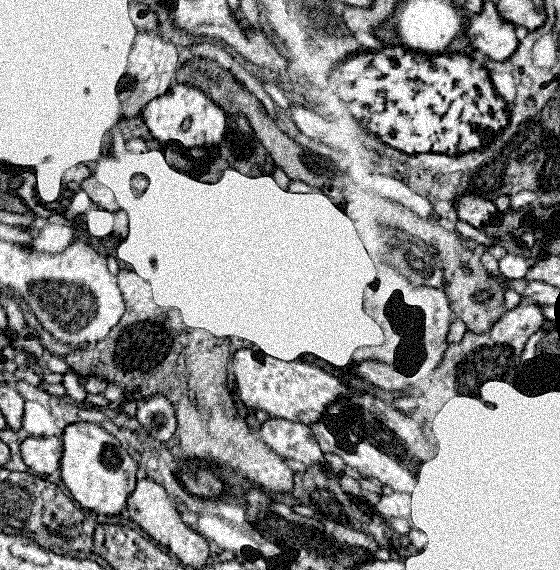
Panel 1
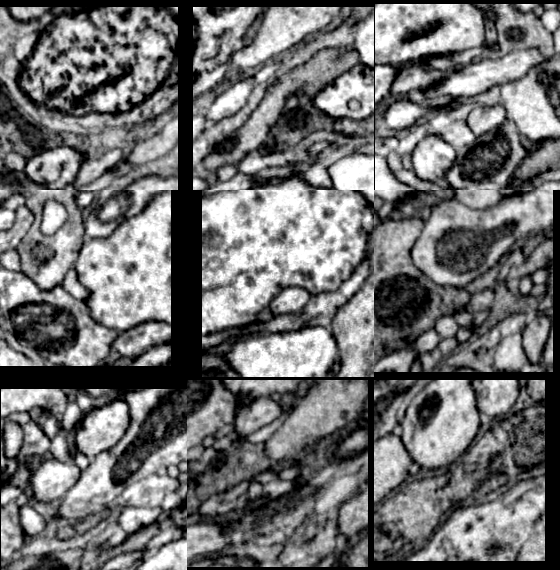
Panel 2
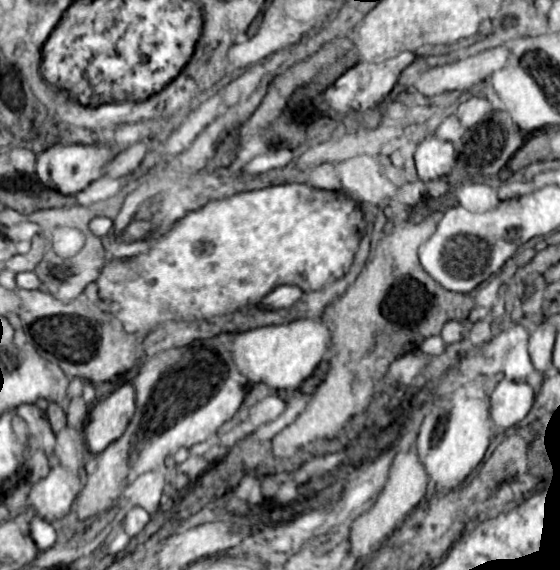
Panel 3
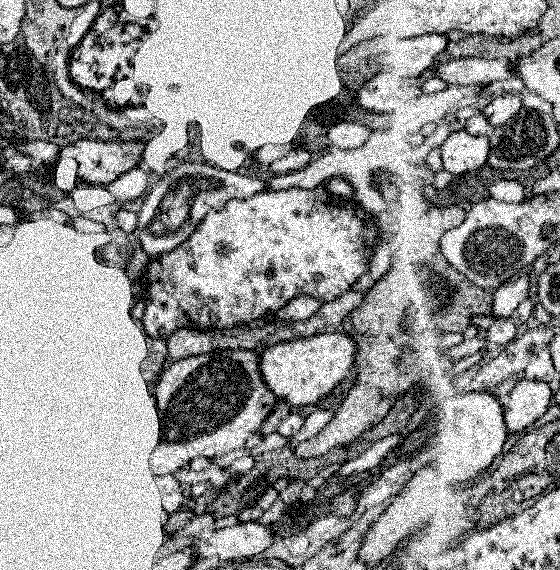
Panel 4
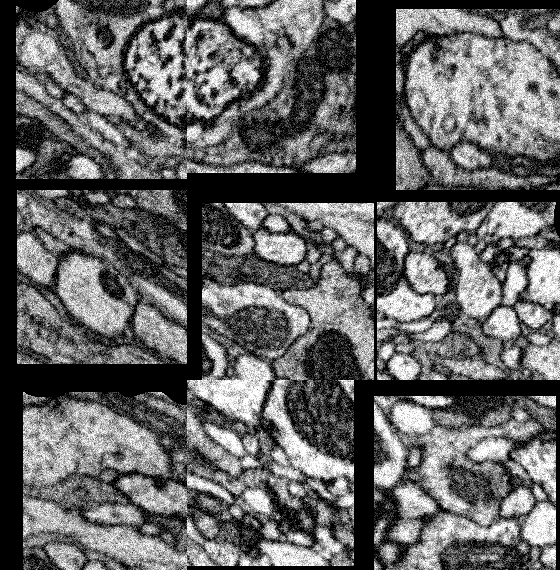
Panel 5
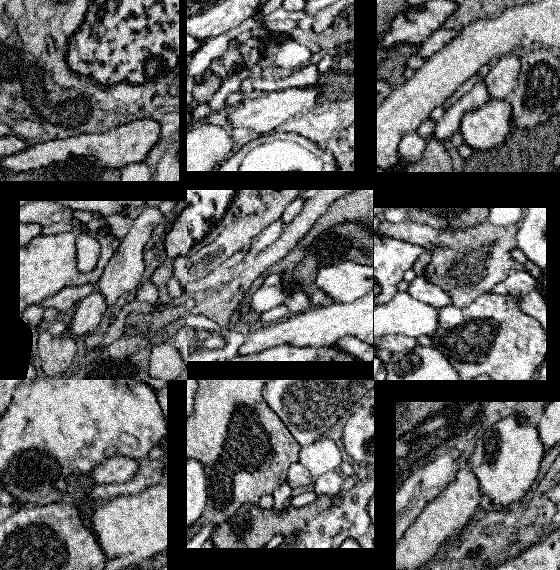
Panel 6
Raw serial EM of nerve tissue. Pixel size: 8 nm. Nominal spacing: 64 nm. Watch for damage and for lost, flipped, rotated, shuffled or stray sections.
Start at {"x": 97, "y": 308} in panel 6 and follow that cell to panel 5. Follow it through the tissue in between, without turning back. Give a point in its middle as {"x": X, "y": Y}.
{"x": 501, "y": 323}

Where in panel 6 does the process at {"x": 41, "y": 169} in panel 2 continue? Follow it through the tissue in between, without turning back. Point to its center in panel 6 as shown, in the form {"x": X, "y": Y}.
{"x": 127, "y": 144}

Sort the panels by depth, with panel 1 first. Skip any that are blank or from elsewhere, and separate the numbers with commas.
1, 2, 3, 4, 5, 6

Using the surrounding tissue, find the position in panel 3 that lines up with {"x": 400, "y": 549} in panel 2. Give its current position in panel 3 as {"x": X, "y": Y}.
{"x": 421, "y": 564}

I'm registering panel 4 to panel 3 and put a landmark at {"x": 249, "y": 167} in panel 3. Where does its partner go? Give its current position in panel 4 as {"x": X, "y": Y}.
{"x": 269, "y": 168}

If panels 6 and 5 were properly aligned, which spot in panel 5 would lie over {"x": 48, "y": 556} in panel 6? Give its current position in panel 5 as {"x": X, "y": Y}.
{"x": 301, "y": 403}

